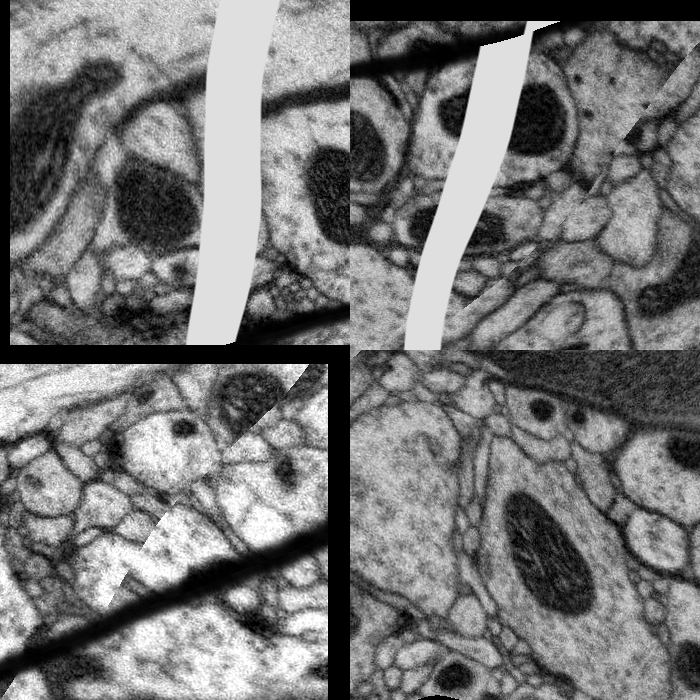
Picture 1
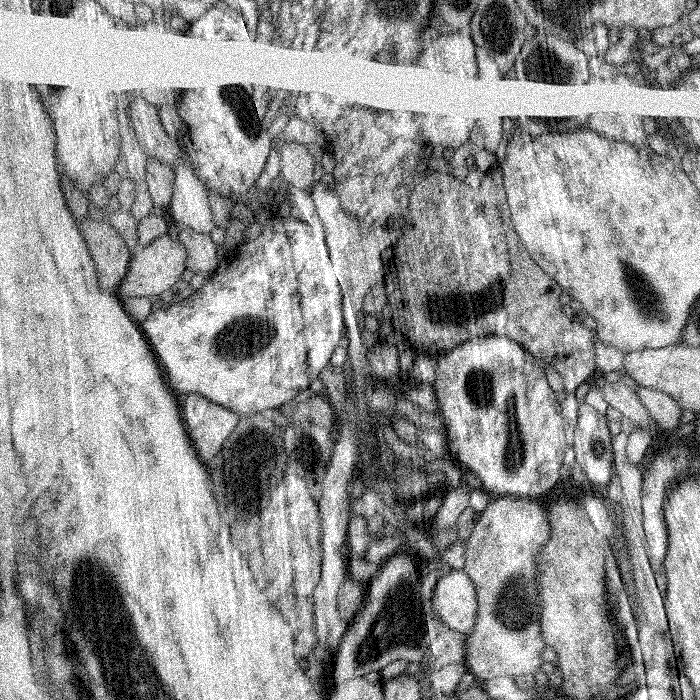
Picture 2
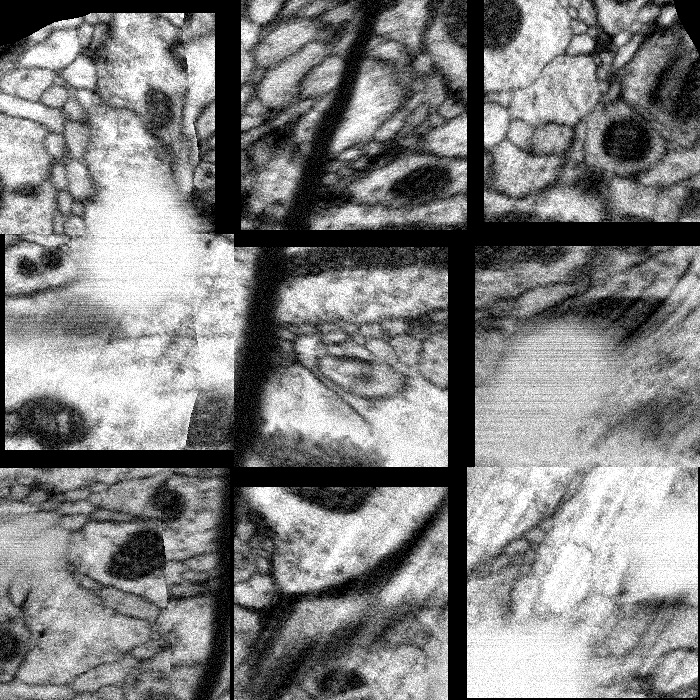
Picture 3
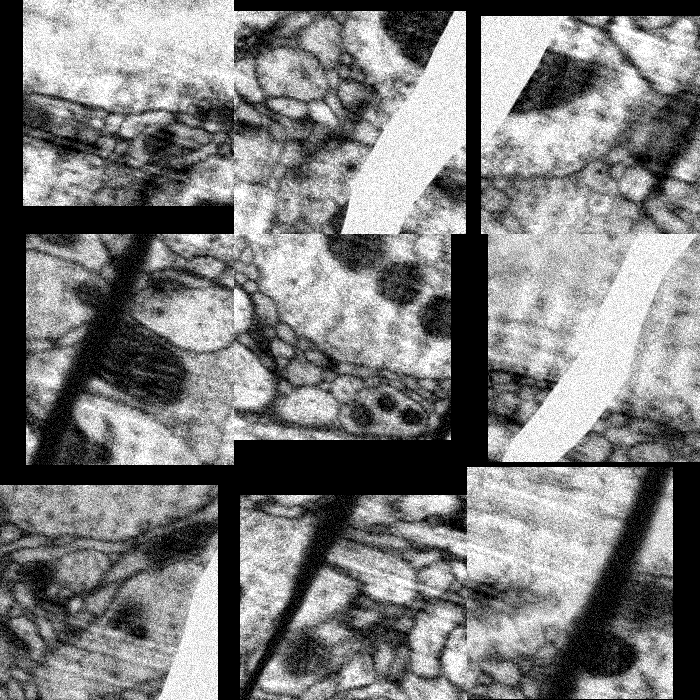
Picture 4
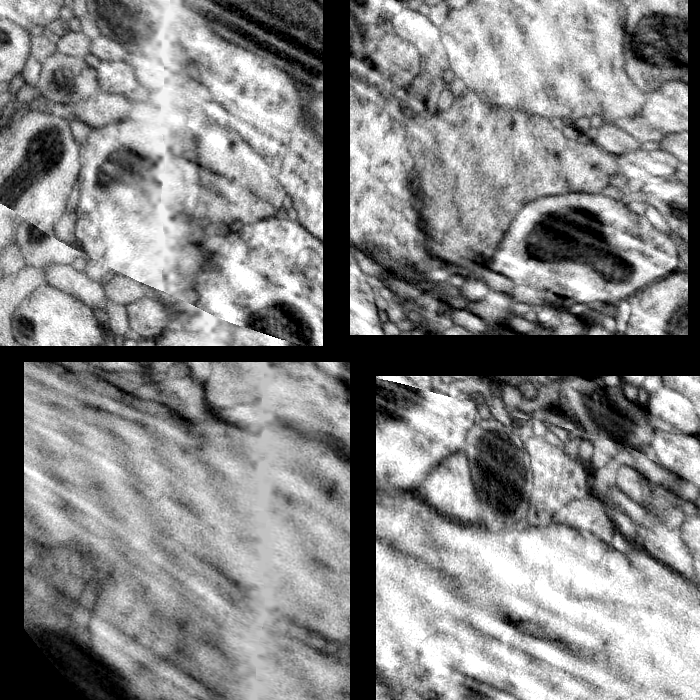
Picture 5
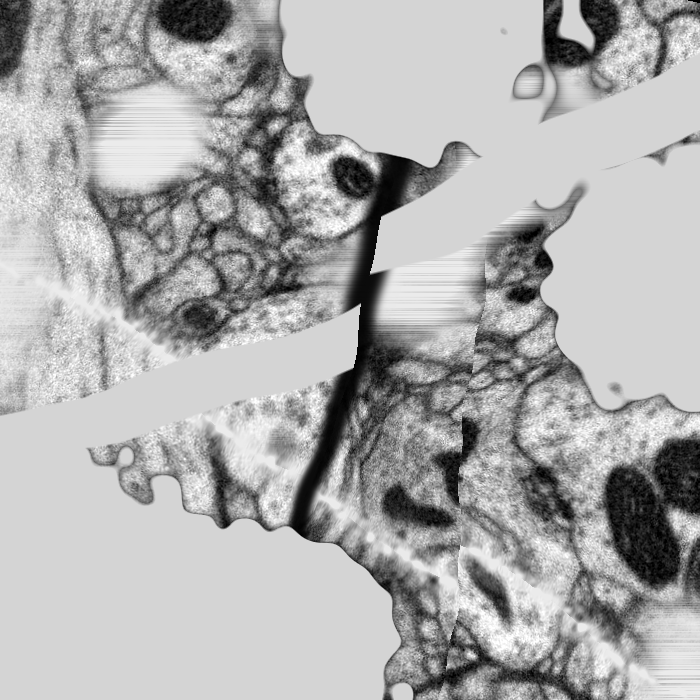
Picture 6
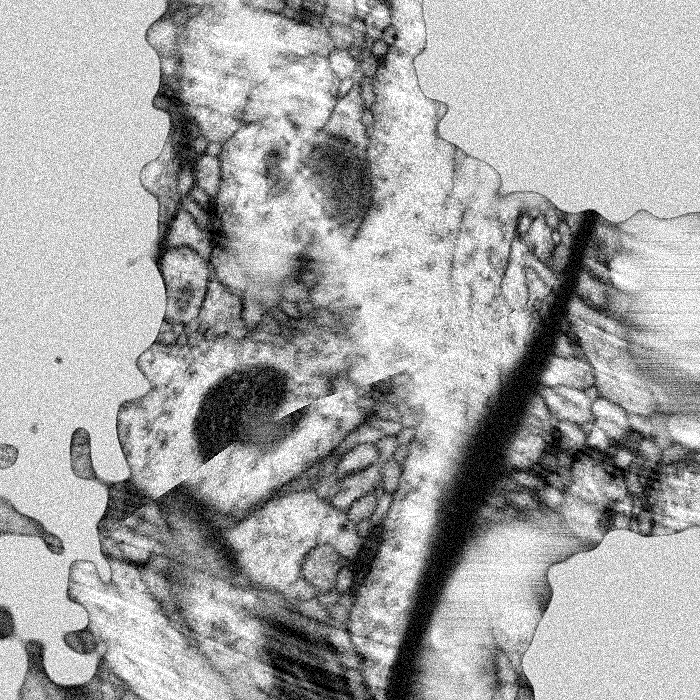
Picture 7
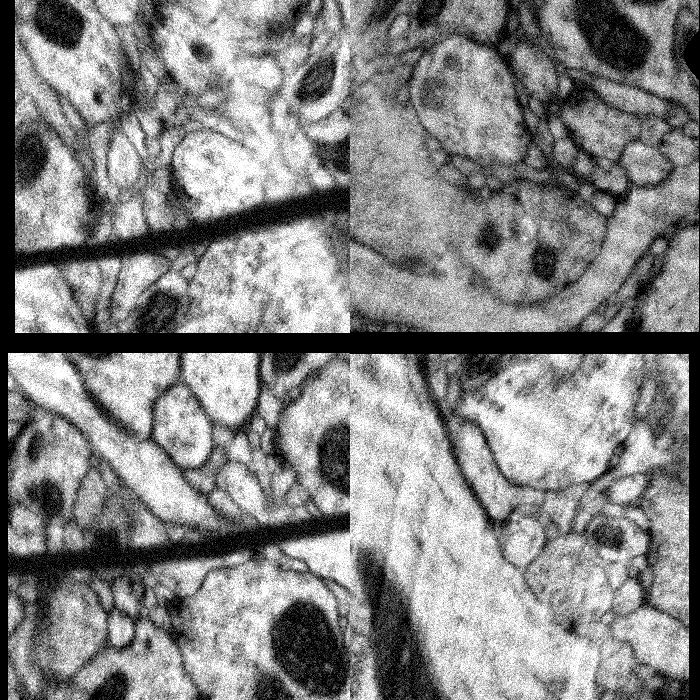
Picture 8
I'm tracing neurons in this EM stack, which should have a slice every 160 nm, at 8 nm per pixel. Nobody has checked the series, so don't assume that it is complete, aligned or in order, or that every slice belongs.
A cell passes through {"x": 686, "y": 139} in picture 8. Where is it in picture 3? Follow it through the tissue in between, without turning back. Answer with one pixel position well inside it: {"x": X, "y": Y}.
{"x": 288, "y": 33}

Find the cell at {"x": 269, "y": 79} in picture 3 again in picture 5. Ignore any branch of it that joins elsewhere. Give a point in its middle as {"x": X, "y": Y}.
{"x": 642, "y": 163}

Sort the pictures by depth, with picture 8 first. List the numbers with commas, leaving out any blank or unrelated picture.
8, 6, 2, 5, 1, 3, 7, 4

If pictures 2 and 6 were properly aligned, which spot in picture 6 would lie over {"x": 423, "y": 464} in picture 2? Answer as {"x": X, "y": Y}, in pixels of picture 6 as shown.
{"x": 410, "y": 645}

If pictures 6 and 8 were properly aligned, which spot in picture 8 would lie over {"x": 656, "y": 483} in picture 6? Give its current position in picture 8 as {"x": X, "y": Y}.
{"x": 291, "y": 664}

